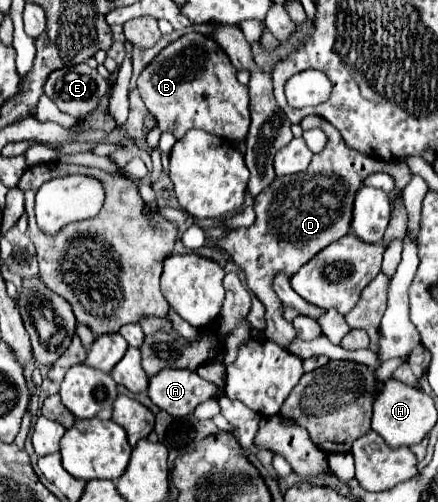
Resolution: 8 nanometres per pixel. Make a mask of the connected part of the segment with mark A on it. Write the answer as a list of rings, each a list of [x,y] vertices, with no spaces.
[[[160,370],[150,378],[148,396],[172,416],[192,414],[194,408],[210,398],[218,398],[222,386],[208,382],[192,370]]]

